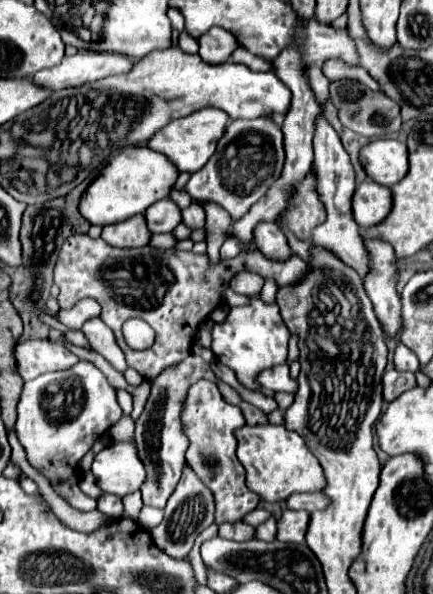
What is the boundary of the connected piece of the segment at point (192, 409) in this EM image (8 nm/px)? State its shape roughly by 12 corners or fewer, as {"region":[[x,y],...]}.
{"region":[[213,381],[187,391],[185,461],[211,489],[215,523],[261,497],[247,489],[233,431],[245,425]]}

